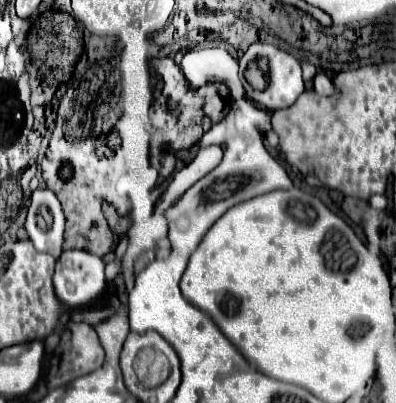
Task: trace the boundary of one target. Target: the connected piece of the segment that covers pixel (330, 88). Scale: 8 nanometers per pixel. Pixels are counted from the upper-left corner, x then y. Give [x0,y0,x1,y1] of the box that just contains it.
[313,71,337,95]

